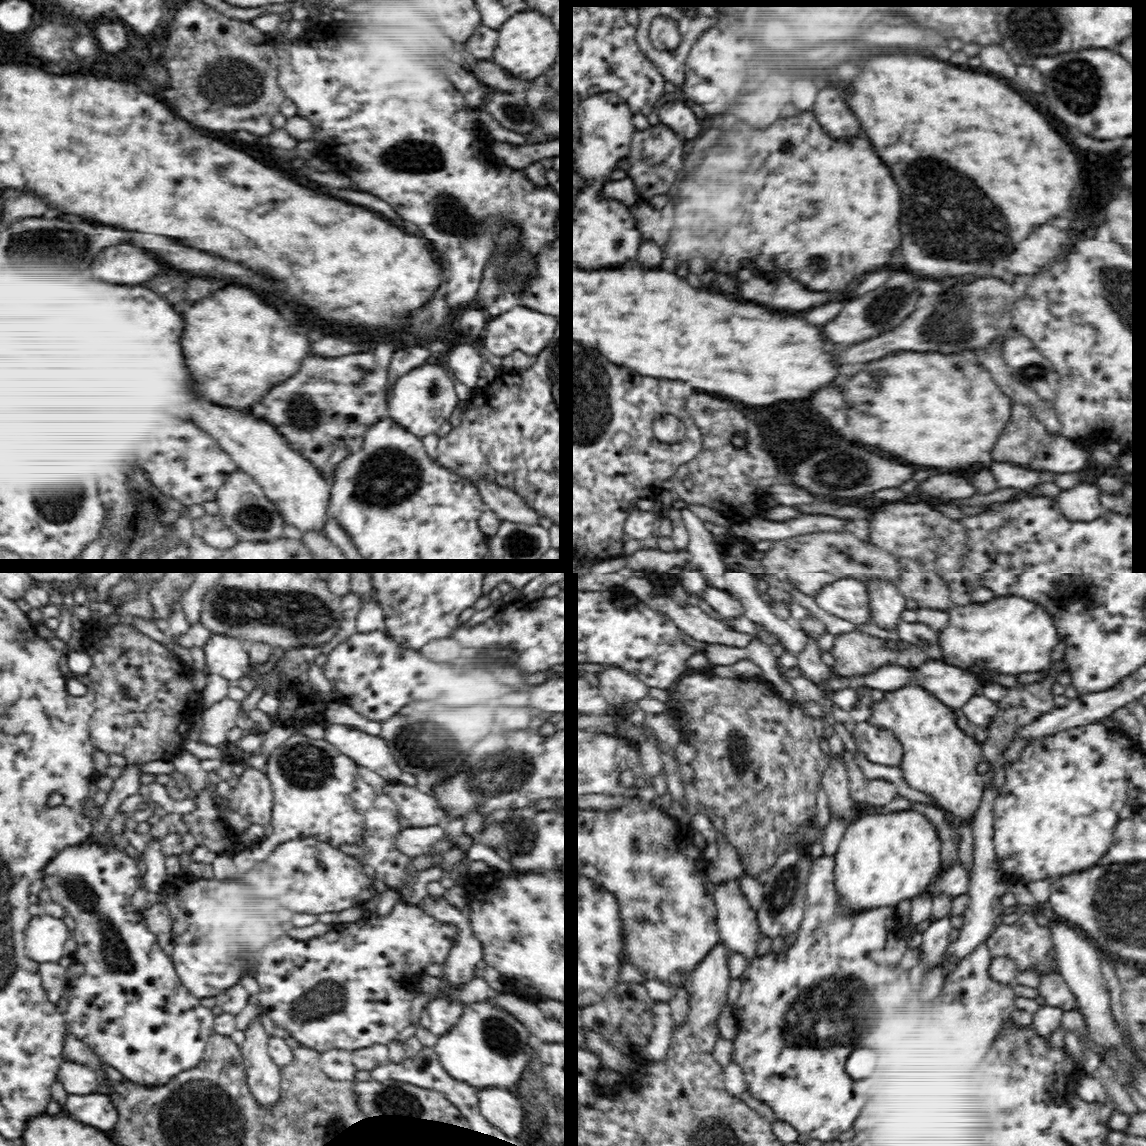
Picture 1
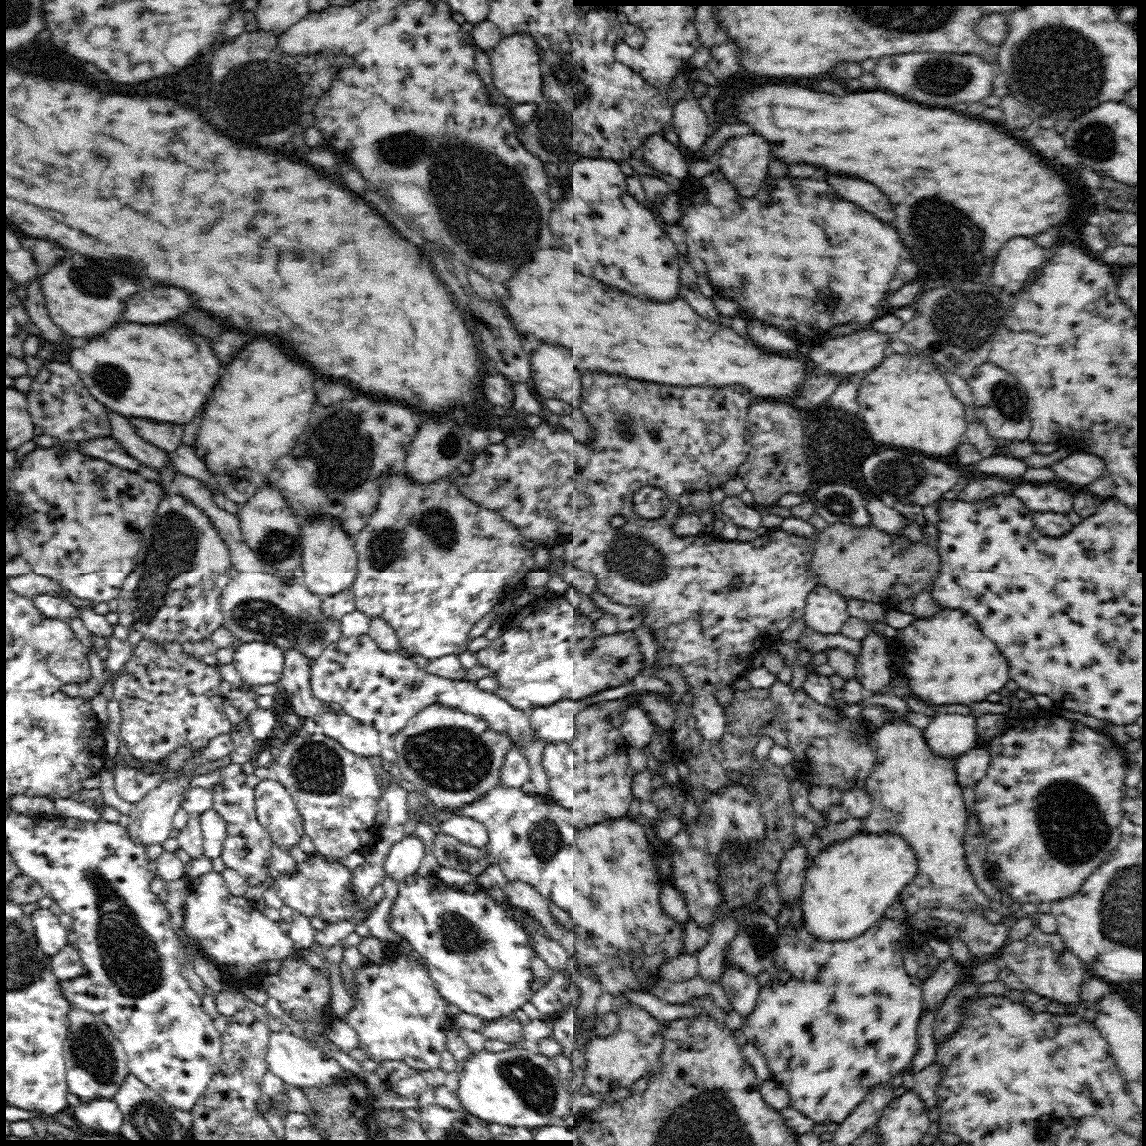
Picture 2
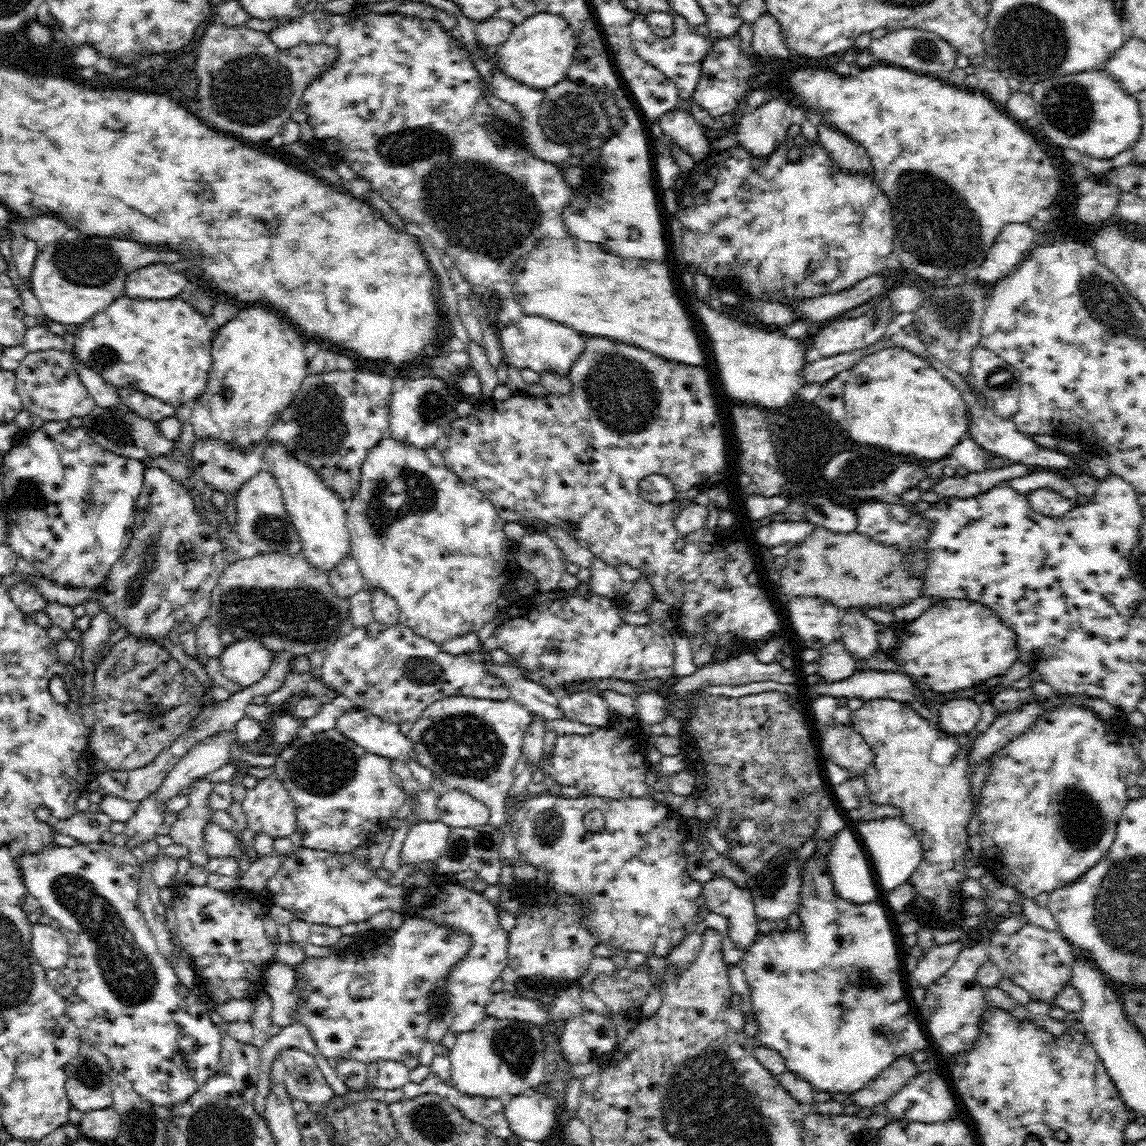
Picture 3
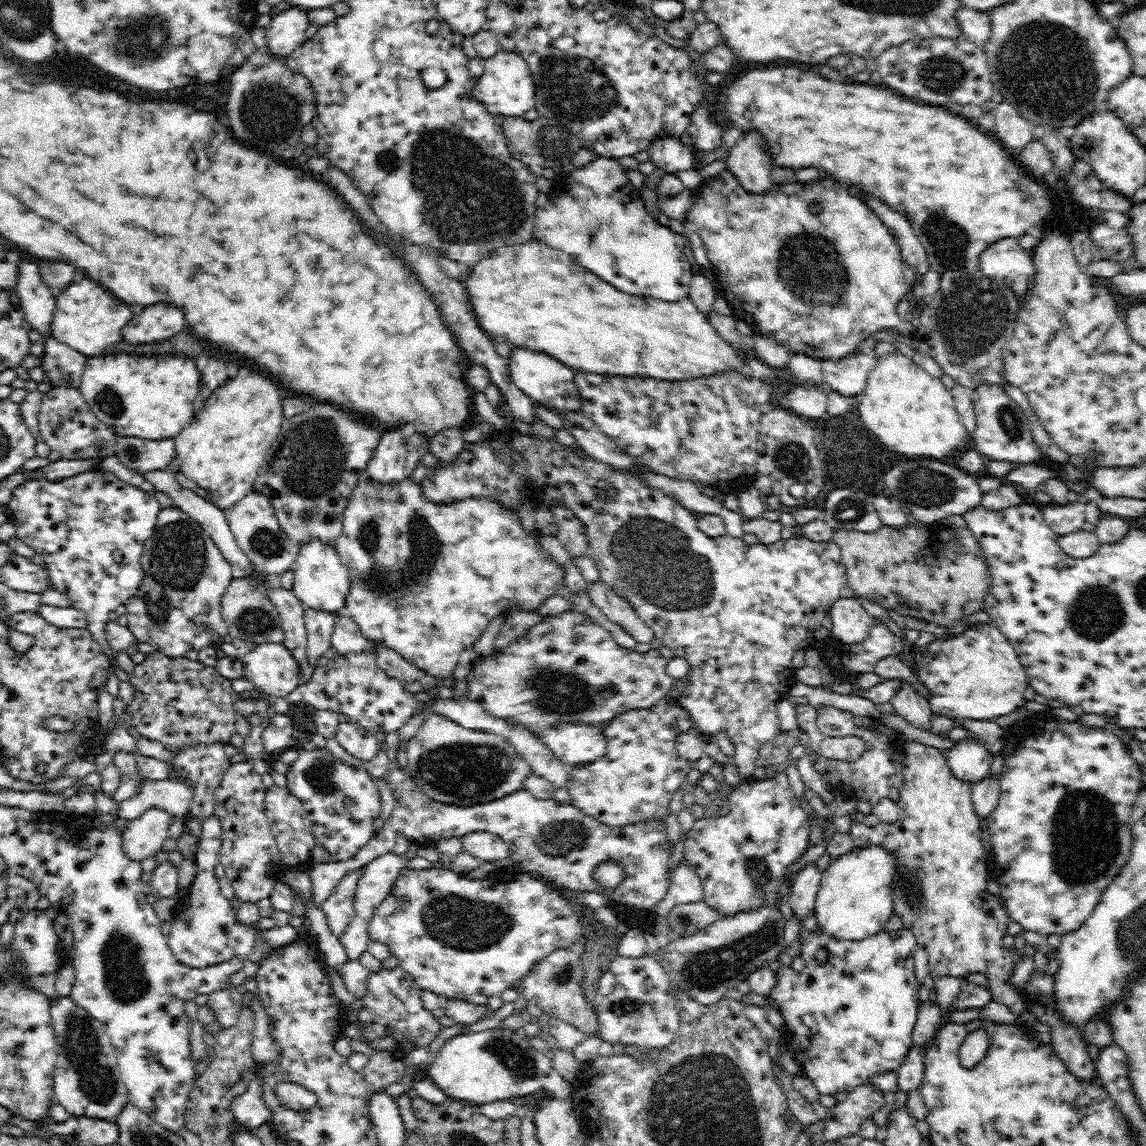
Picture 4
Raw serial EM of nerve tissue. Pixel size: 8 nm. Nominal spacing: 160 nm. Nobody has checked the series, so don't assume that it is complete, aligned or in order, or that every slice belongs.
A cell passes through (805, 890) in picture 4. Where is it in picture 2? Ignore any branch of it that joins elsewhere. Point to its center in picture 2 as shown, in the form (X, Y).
(795, 864)

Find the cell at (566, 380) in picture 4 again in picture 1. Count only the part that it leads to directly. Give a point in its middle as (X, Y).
(521, 329)

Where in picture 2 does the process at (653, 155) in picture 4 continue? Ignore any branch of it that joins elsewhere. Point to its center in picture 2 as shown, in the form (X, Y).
(658, 153)

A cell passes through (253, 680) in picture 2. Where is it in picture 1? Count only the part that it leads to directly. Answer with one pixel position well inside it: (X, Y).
(225, 657)

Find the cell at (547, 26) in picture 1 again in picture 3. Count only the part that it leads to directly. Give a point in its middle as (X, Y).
(539, 53)

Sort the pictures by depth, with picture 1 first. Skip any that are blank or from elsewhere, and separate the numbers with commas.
1, 3, 2, 4

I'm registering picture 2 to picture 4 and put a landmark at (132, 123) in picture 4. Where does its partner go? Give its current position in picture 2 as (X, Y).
(113, 118)

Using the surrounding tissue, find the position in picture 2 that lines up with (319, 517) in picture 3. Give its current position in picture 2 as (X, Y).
(327, 533)

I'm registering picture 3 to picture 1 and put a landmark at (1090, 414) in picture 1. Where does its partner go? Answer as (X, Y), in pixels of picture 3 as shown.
(1053, 410)

